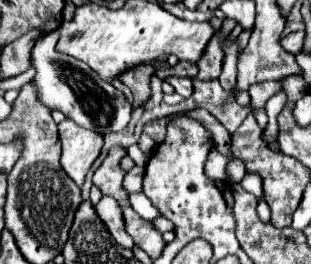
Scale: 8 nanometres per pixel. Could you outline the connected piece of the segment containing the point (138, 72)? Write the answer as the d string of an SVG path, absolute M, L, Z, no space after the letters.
M143 63L143 67L133 67L131 71L125 71L123 75L117 77L121 83L125 83L131 89L135 97L133 109L139 109L143 101L149 99L149 81L153 73L155 73L155 63Z

